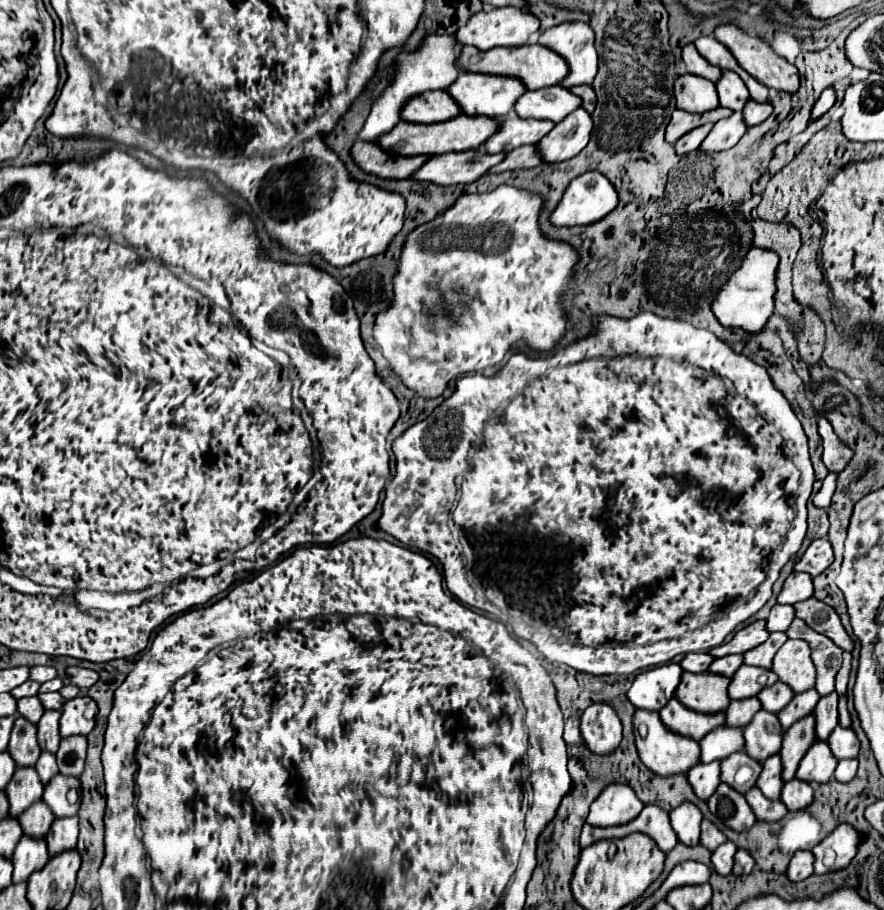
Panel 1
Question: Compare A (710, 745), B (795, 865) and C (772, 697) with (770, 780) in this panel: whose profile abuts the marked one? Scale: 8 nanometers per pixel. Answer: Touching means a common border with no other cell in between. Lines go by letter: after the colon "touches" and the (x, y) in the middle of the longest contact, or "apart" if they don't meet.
A: apart
B: apart
C: apart

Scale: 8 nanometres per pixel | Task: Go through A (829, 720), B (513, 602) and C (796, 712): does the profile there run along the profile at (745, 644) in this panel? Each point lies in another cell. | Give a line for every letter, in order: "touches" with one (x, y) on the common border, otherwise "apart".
A: apart
B: touches (715, 646)
C: apart

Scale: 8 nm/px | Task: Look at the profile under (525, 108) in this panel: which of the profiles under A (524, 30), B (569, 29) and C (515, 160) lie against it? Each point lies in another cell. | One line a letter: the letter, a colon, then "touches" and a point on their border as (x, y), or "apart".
A: apart
B: touches (564, 87)
C: apart

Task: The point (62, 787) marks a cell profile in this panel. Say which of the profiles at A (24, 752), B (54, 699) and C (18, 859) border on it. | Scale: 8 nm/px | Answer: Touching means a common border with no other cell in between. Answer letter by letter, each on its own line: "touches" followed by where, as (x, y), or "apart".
A: apart
B: apart
C: apart

